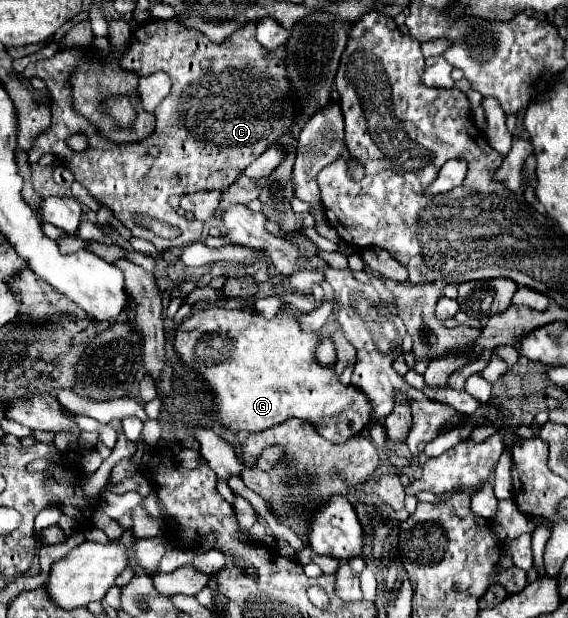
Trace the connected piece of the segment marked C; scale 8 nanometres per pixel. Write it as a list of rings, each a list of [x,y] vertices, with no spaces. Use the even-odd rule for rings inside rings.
[[[177,17],[139,23],[131,31],[119,65],[139,77],[157,71],[165,71],[171,77],[171,93],[155,109],[155,131],[139,143],[113,143],[75,111],[69,79],[79,61],[95,57],[91,49],[61,49],[51,59],[29,63],[23,79],[39,77],[51,93],[51,125],[33,141],[33,147],[27,151],[29,161],[37,161],[43,153],[55,155],[75,175],[75,181],[87,187],[101,205],[109,207],[135,237],[151,241],[161,253],[199,241],[203,223],[178,215],[169,205],[169,197],[193,191],[225,191],[253,159],[263,155],[293,127],[293,115],[289,103],[285,103],[289,101],[285,45],[277,51],[265,51],[255,39],[255,27],[257,23],[247,23],[247,27],[237,29],[225,43],[213,43],[201,31],[181,27],[181,19]],[[281,103],[285,105],[279,109]],[[79,131],[89,137],[89,149],[83,153],[69,149],[65,143],[69,135]],[[135,215],[147,215],[179,227],[181,237],[157,237],[151,229],[137,223]]]

